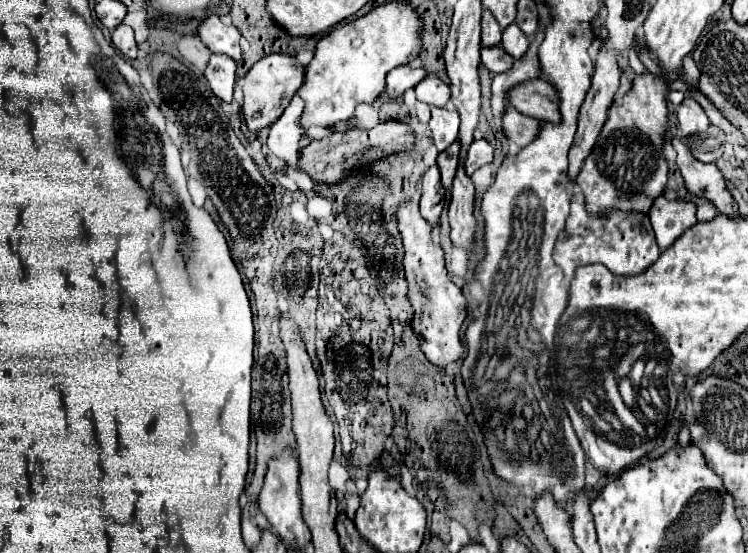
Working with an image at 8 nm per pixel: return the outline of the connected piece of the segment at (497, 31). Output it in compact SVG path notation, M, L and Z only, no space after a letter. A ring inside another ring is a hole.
M482 11L482 45L496 47L500 45L502 29L490 11Z

